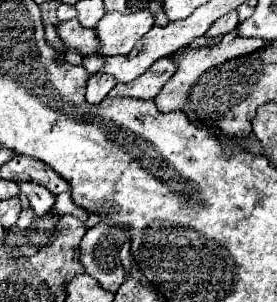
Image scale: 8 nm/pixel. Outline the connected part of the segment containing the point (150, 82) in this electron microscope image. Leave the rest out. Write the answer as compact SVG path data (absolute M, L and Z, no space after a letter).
M172 56L160 58L152 64L152 68L148 68L142 76L138 76L136 80L128 82L128 84L116 84L110 92L112 98L116 96L130 96L130 98L142 98L142 100L150 100L156 96L156 92L160 92L160 88L170 80L172 72L176 72L176 66L172 64Z

